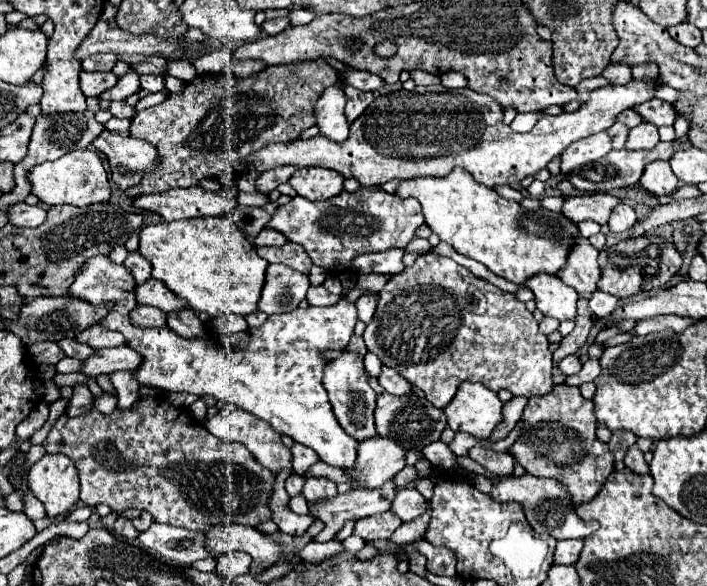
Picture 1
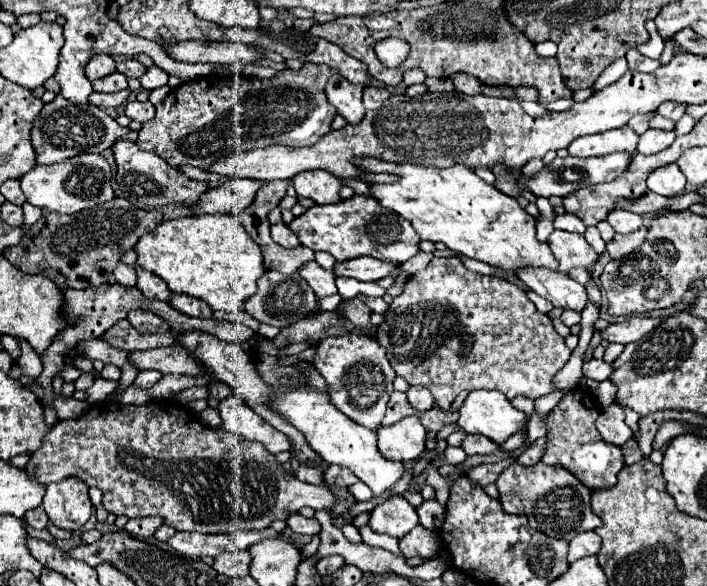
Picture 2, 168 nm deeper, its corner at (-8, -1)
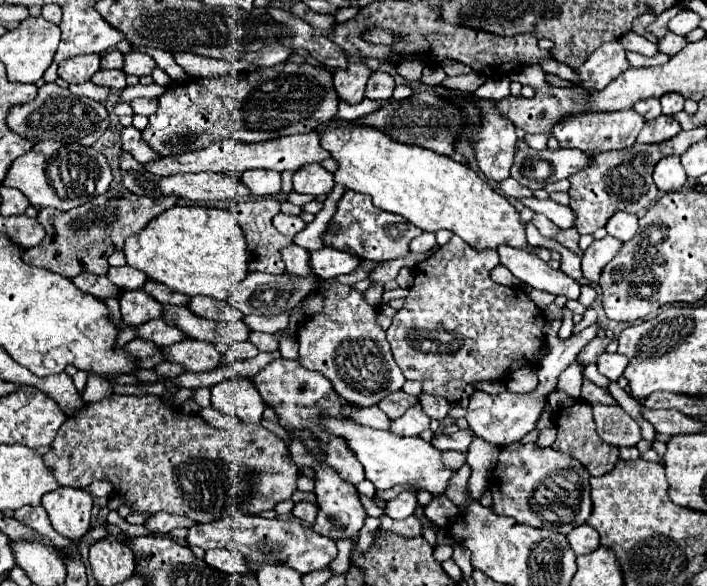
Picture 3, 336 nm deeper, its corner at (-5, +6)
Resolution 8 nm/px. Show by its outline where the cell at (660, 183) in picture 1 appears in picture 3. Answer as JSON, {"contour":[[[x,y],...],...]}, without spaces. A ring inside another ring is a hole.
{"contour":[[[668,156],[662,158],[656,168],[654,168],[654,182],[658,186],[660,192],[672,192],[672,190],[680,190],[688,178],[686,172],[680,166],[680,158],[678,156]]]}

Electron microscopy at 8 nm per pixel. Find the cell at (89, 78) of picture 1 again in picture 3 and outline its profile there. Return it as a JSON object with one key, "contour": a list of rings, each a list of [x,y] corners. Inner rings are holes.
{"contour":[[[98,70],[92,76],[92,82],[98,86],[122,90],[122,88],[126,88],[126,74],[122,70]]]}

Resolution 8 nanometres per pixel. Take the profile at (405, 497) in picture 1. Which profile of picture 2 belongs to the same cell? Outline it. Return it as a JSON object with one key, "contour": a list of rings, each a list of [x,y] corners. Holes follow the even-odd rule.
{"contour":[[[435,499],[423,501],[421,507],[417,507],[417,515],[419,515],[419,521],[423,527],[439,531],[441,523],[445,521],[445,507],[439,505]]]}

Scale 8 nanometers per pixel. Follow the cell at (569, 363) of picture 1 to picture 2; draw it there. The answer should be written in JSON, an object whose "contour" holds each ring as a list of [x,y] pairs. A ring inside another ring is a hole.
{"contour":[[[591,359],[591,361],[583,363],[583,375],[589,377],[589,379],[605,381],[605,379],[609,379],[611,373],[613,373],[611,363],[605,363],[605,361],[599,361],[599,359]]]}

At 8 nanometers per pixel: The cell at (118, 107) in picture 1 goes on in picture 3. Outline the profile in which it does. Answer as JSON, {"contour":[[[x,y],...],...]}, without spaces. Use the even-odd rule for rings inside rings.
{"contour":[[[134,98],[130,102],[134,114],[142,114],[142,116],[150,116],[156,110],[156,100],[148,100],[148,98]]]}

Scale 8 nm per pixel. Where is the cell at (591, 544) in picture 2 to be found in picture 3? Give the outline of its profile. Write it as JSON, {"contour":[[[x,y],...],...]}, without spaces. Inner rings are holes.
{"contour":[[[582,524],[582,526],[574,528],[568,534],[568,542],[570,542],[570,546],[572,546],[576,556],[588,554],[588,552],[592,552],[592,550],[596,550],[600,546],[598,532],[592,526],[588,526],[588,524]]]}

